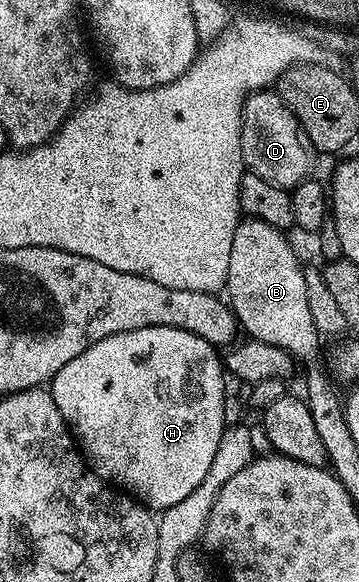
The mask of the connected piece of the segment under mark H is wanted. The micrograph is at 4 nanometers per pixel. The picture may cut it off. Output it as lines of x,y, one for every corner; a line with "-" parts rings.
141,327
137,331
109,335
97,343
88,345
85,351
81,351
81,355
77,355
77,359
69,359
69,363
65,363
65,367
61,367
61,371
57,371
57,375
51,378
49,392
72,434
82,444
83,441
87,444
86,452
92,453
89,464
97,476
112,486
126,491
152,510
162,511
173,507
173,503
181,503
181,499
185,499
185,495
189,495
189,491
193,491
193,487
197,487
197,483
201,483
201,479
205,479
206,473
209,472
213,454
217,452
217,443
221,443
221,435
225,428
223,416
227,413
226,380
228,381
228,378
225,376
225,365
221,360
220,350
198,337
196,333
177,327

